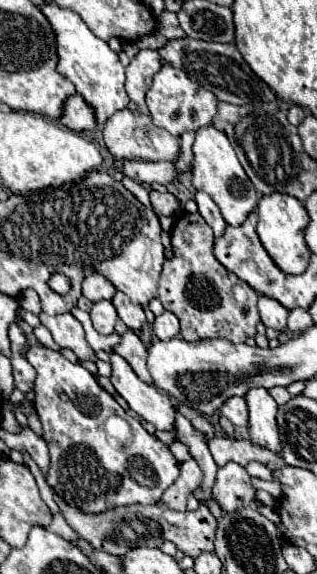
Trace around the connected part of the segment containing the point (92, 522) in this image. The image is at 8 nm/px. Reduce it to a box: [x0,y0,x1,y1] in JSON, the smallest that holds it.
[54,494,216,558]

